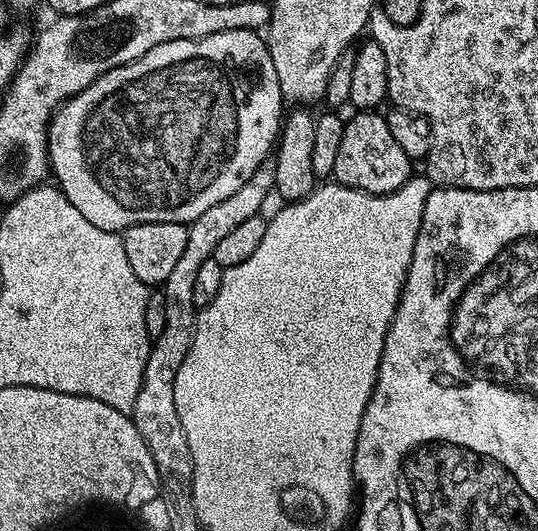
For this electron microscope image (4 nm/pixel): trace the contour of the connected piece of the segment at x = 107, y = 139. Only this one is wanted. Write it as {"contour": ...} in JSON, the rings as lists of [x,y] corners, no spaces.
{"contour":[[[231,30],[230,32],[218,32],[214,36],[205,38],[187,38],[186,40],[170,40],[166,44],[158,44],[158,48],[150,48],[150,52],[143,54],[138,60],[130,64],[122,64],[94,80],[90,88],[78,92],[70,101],[65,102],[52,123],[48,126],[48,165],[51,177],[55,185],[94,224],[94,228],[123,232],[129,230],[139,222],[182,222],[191,224],[206,208],[214,208],[214,204],[222,204],[226,196],[234,196],[238,188],[254,172],[269,161],[274,147],[278,141],[278,135],[282,129],[282,111],[286,103],[280,85],[278,84],[278,72],[274,72],[274,60],[270,60],[268,43],[255,30]]]}

